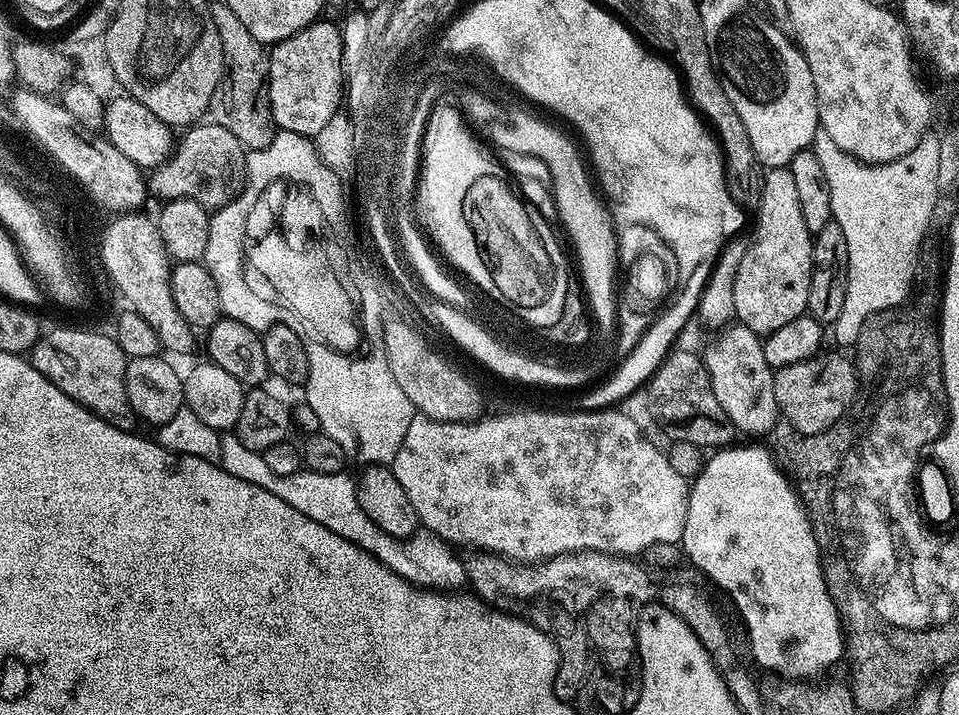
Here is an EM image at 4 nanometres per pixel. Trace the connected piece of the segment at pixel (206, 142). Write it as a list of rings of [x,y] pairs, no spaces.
[[[197,122],[179,137],[174,151],[163,163],[151,169],[146,180],[149,193],[161,196],[161,201],[188,197],[207,210],[226,208],[240,194],[246,183],[246,149],[226,130],[211,122]]]

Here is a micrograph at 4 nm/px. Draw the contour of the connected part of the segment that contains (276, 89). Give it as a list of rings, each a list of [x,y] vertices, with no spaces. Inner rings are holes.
[[[323,18],[317,19],[315,24],[307,24],[302,30],[298,30],[290,38],[280,40],[277,44],[271,45],[270,55],[268,58],[268,101],[270,102],[270,110],[272,117],[276,123],[277,129],[285,132],[293,132],[299,136],[307,136],[313,138],[316,136],[322,126],[326,126],[328,122],[335,116],[336,112],[341,111],[342,97],[344,96],[344,54],[343,54],[343,38],[341,29],[337,27],[333,21]]]

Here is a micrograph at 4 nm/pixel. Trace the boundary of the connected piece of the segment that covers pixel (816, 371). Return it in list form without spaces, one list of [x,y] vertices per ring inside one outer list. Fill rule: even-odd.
[[[821,351],[802,362],[775,369],[774,394],[777,409],[796,427],[801,436],[813,436],[830,430],[855,405],[862,381],[855,363],[840,352]]]

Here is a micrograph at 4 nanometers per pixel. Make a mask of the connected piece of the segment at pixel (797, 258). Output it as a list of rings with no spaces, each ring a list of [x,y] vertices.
[[[791,167],[770,168],[763,173],[760,207],[755,209],[754,216],[756,237],[751,237],[734,278],[734,316],[763,338],[808,311],[813,233],[802,218]]]

